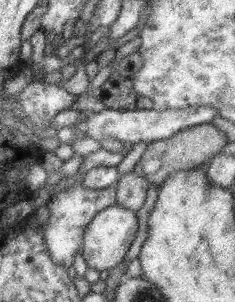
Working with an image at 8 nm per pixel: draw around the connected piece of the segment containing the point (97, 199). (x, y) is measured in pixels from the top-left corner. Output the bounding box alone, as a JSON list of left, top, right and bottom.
[40,183,117,267]

